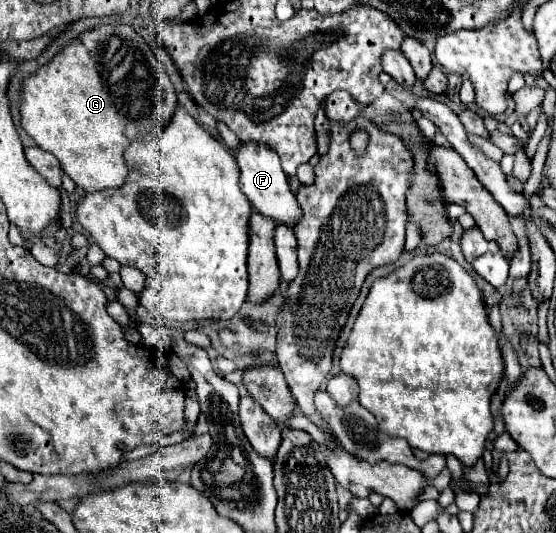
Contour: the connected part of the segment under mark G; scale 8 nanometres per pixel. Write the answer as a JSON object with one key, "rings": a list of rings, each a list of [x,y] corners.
{"rings":[[[107,23],[81,33],[47,65],[31,73],[23,81],[19,93],[21,125],[27,135],[33,137],[43,151],[55,155],[61,169],[89,193],[123,185],[129,171],[123,151],[133,139],[159,133],[171,113],[175,113],[175,105],[177,95],[161,63],[153,55],[147,41],[125,23]]]}

